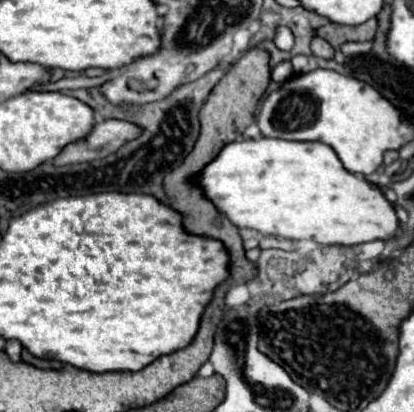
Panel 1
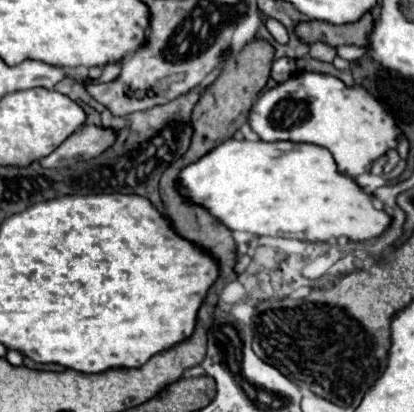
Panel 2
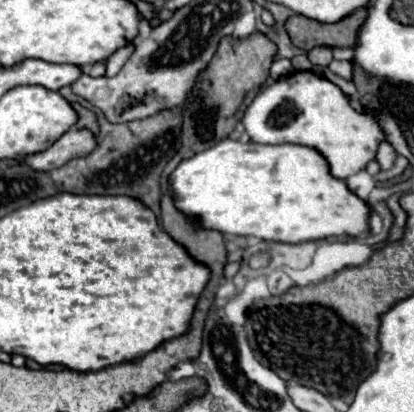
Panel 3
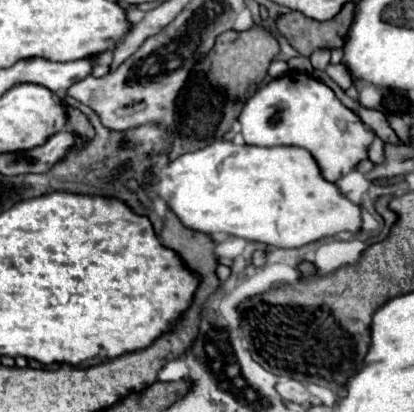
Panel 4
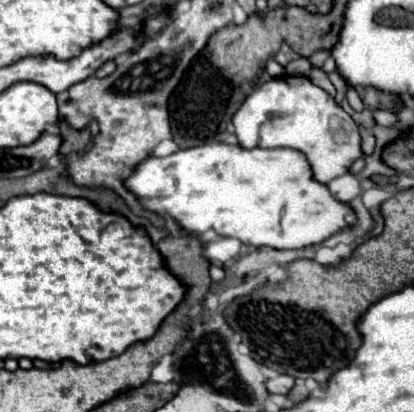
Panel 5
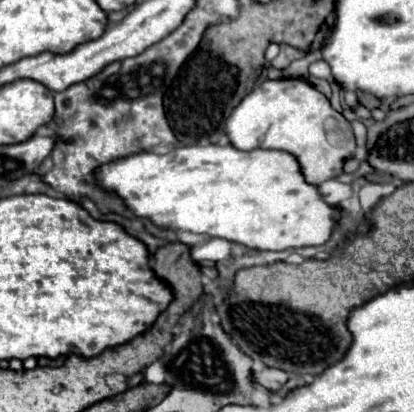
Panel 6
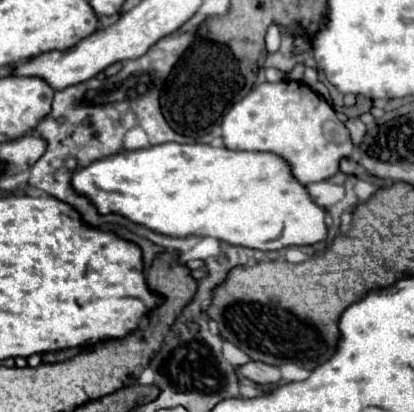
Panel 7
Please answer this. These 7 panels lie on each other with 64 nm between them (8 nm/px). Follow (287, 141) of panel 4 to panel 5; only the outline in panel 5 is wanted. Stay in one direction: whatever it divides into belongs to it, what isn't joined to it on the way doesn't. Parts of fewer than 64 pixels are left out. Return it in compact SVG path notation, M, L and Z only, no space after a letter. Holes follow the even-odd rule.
M280 76L280 78L272 78L272 80L264 82L242 102L240 110L232 118L232 124L236 126L236 136L238 136L242 148L286 146L286 148L296 148L296 150L304 152L312 166L314 180L318 180L322 184L328 184L330 180L344 176L348 172L348 168L352 166L352 162L362 156L362 136L360 136L358 124L352 120L350 114L346 114L342 110L342 106L336 104L336 100L326 90L316 86L306 76Z

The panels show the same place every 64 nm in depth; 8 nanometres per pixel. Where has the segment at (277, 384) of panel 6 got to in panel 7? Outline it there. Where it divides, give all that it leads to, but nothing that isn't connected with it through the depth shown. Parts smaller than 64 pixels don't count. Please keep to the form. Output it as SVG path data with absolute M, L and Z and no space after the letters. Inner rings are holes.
M252 360L244 364L242 368L238 368L238 374L244 378L250 378L256 384L264 384L264 386L278 384L282 380L282 374L276 366L268 366L264 362L252 362Z

